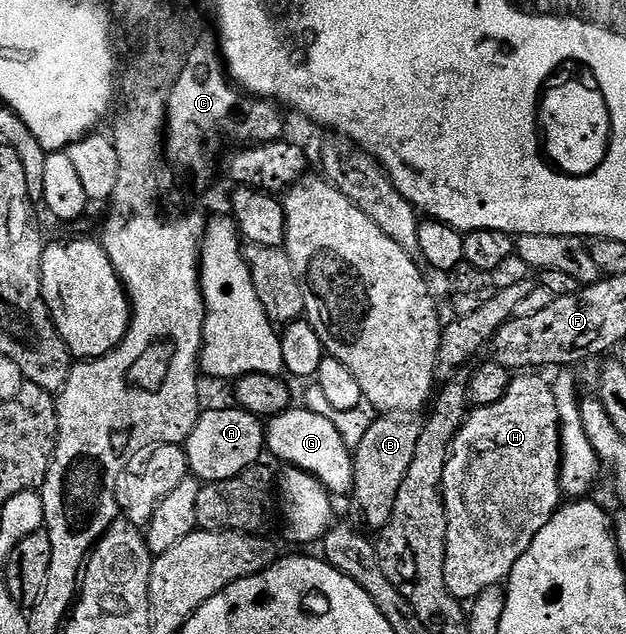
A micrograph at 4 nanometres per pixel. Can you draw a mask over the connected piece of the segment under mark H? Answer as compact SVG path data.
M535 375L516 376L504 397L492 406L472 408L451 441L442 486L443 507L448 517L444 575L448 591L463 603L510 578L517 559L529 551L537 531L549 523L561 504L557 400L550 380L531 376Z

